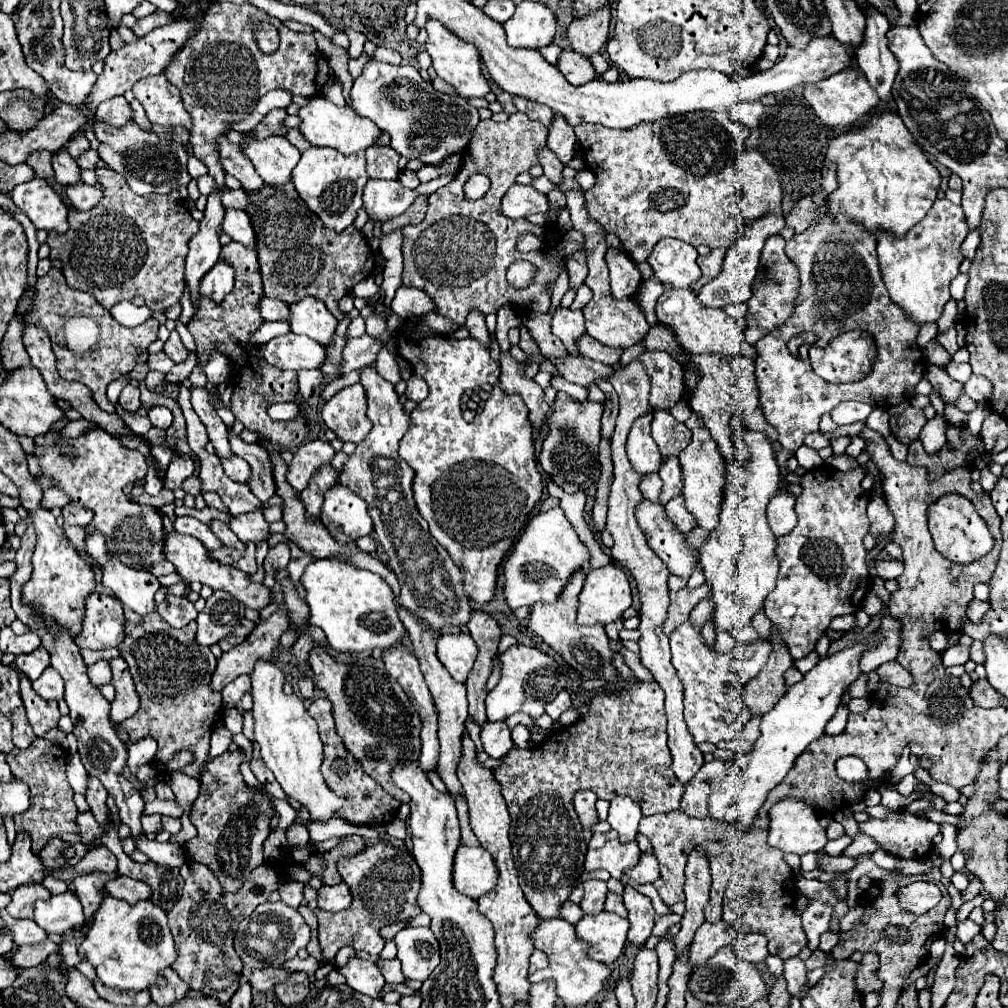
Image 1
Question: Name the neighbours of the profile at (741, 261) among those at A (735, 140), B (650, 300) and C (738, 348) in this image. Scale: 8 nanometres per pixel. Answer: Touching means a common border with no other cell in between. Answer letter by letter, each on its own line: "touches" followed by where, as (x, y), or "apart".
A: touches (737, 237)
B: apart
C: touches (707, 305)

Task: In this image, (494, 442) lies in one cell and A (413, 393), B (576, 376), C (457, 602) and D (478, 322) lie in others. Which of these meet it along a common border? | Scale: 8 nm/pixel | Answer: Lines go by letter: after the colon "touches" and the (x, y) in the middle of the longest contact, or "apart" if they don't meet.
A: touches (427, 386)
B: apart
C: touches (422, 515)
D: touches (479, 341)

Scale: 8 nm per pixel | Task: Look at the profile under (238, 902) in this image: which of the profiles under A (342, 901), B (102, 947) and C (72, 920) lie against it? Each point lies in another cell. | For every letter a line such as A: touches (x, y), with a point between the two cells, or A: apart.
A: apart
B: touches (172, 939)
C: apart

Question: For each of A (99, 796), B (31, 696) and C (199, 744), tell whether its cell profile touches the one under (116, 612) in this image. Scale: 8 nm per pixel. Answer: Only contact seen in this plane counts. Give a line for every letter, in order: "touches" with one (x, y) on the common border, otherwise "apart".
A: apart
B: apart
C: touches (123, 626)

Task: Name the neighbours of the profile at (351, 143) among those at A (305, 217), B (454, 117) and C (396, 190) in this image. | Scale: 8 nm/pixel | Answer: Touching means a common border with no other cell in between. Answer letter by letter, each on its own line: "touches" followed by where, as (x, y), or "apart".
A: apart
B: touches (365, 117)
C: apart

